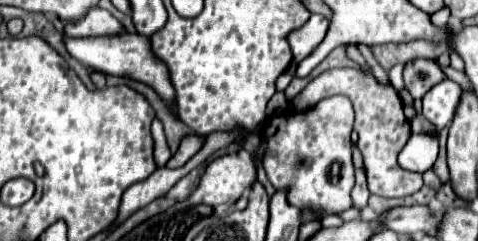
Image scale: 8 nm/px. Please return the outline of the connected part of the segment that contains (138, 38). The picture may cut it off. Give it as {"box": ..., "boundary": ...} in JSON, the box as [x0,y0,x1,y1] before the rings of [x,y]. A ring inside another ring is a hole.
{"box":[65,33,175,105],"boundary":[[[127,33],[127,35],[117,35],[117,37],[87,37],[87,39],[67,37],[65,43],[67,43],[67,51],[75,59],[85,63],[87,67],[93,67],[93,69],[103,71],[103,73],[123,75],[123,77],[143,81],[143,83],[151,85],[167,105],[171,105],[171,101],[175,101],[175,87],[171,85],[171,75],[167,71],[167,65],[163,65],[153,55],[149,37],[139,35],[139,33]]]}

